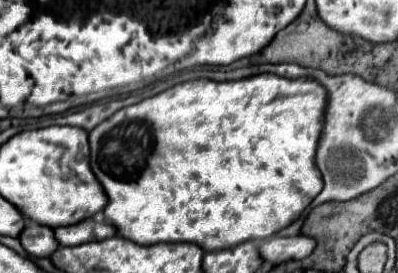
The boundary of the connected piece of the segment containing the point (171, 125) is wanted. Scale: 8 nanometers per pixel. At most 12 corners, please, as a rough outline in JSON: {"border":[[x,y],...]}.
{"border":[[190,80],[90,132],[142,246],[270,238],[320,194],[326,90]]}

